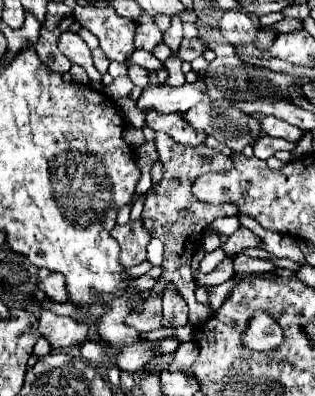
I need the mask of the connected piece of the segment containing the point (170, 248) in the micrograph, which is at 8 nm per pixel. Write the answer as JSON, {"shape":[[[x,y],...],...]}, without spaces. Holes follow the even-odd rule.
{"shape":[[[157,138],[157,152],[159,152],[159,160],[165,166],[165,174],[163,180],[159,182],[157,188],[151,188],[147,192],[145,198],[145,206],[143,206],[143,224],[149,230],[151,236],[159,238],[165,246],[165,254],[163,254],[162,267],[163,272],[157,284],[151,290],[151,294],[145,304],[141,306],[141,312],[137,312],[137,316],[131,316],[129,320],[125,320],[125,324],[133,324],[137,328],[137,332],[149,332],[155,328],[161,328],[162,316],[162,290],[166,286],[166,279],[175,283],[177,290],[183,294],[185,302],[189,304],[189,318],[191,324],[199,324],[205,318],[211,316],[211,308],[199,304],[195,300],[195,284],[191,278],[191,258],[197,250],[197,242],[193,240],[193,234],[203,234],[205,228],[219,216],[233,216],[237,212],[237,208],[233,206],[211,206],[199,200],[193,200],[191,194],[191,184],[199,174],[205,172],[225,172],[231,166],[229,156],[209,148],[209,146],[197,146],[197,148],[189,148],[183,144],[173,142],[171,138]],[[203,156],[213,158],[211,164],[203,162]]]}

